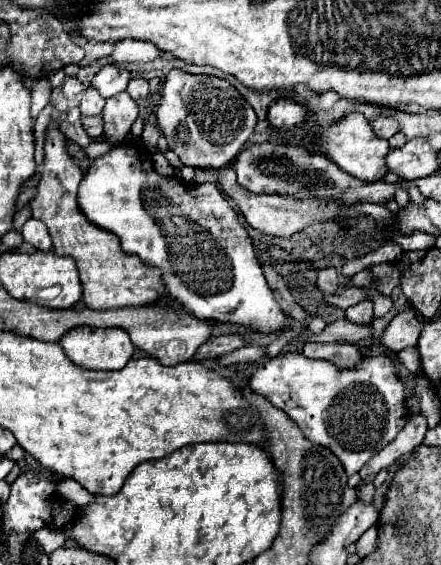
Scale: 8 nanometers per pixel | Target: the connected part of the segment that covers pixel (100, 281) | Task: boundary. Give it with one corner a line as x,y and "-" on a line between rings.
51,121
45,139
45,167
41,181
37,185
39,191
29,205
33,217
47,223
53,241
53,251
57,255
69,255
75,259
83,285
83,303
89,309
105,311
125,305
151,305
159,301
165,295
165,283
161,279
161,271
157,267
147,267
135,255
123,253
123,249
119,247
119,239
113,233
95,227
79,211
77,189
83,179
83,171
69,157
65,143
67,139
57,129
57,121

